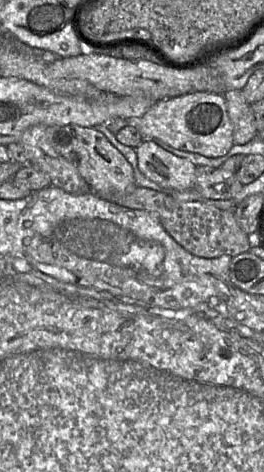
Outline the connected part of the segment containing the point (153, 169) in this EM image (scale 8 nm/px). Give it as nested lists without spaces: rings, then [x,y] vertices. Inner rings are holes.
[[[143,140],[135,149],[142,174],[162,188],[176,191],[194,189],[195,164],[174,155],[153,140]]]

